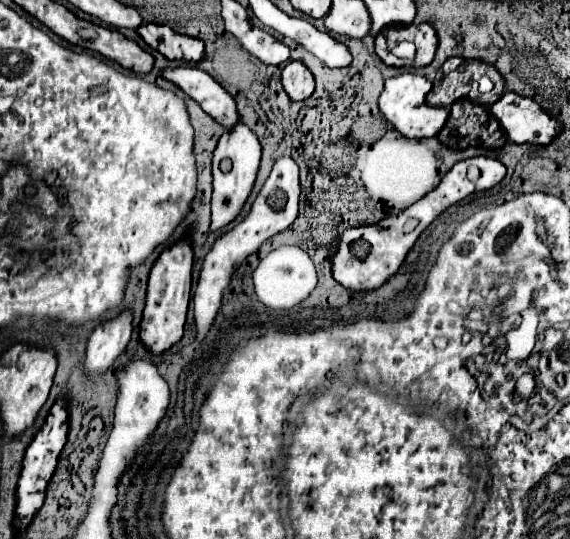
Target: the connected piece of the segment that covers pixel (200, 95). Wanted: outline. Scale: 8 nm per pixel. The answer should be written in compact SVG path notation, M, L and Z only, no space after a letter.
M180 67L180 69L164 69L162 75L176 83L184 93L188 93L200 107L214 117L224 129L232 129L240 123L236 99L218 85L206 71L198 67Z

